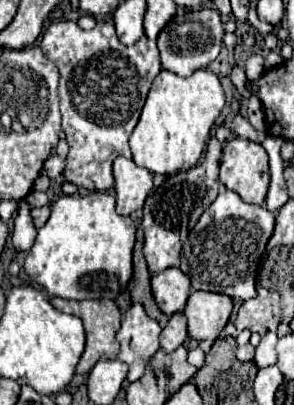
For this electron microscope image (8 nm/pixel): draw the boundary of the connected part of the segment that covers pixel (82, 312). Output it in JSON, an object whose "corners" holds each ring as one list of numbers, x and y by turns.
{"corners":[[49,298,49,302,67,314,75,314,83,320,85,324,85,334,87,334,87,346,85,352,77,364,77,372,79,374,89,374,91,368,99,362,99,360,113,360,119,354,119,342,115,340,115,334,119,330,119,320,121,320,121,312,115,306,113,300,101,298,101,300,63,300,63,298]]}

